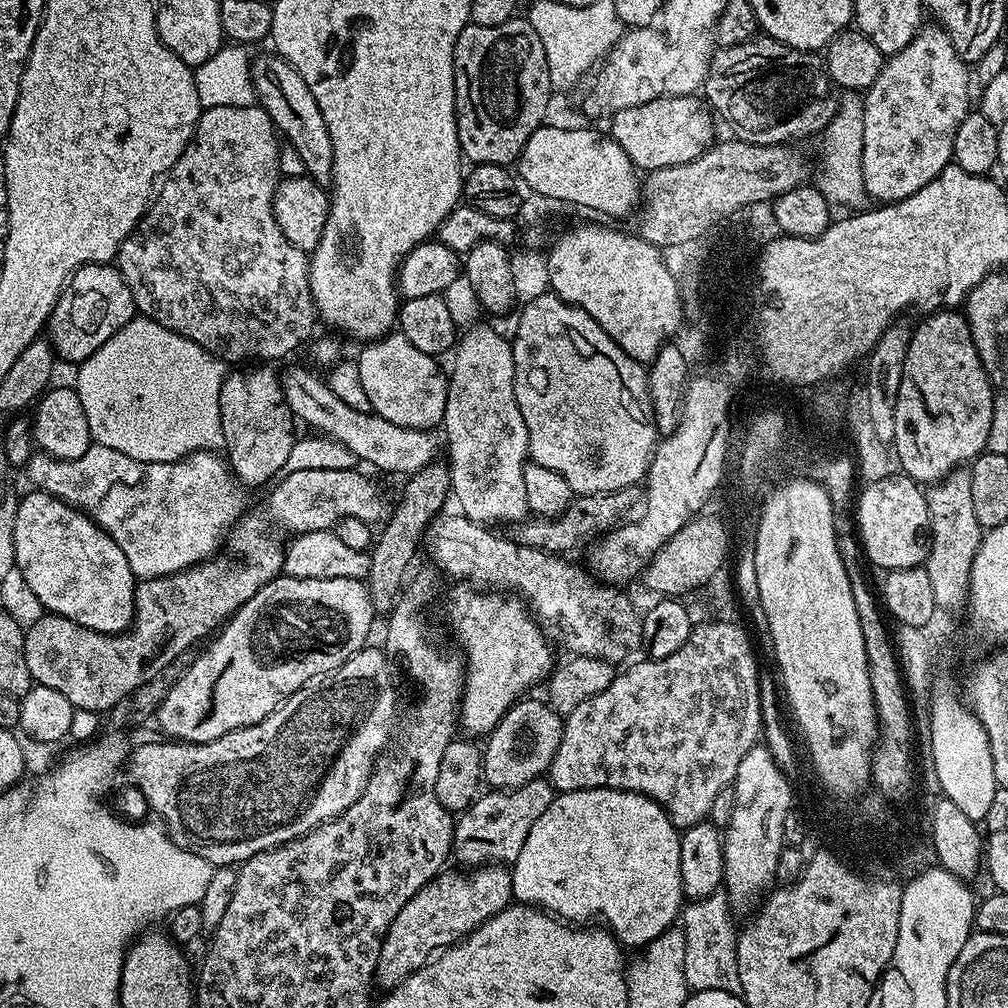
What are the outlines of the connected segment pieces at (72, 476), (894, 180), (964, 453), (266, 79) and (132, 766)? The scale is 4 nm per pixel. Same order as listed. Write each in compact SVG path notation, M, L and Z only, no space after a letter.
M96 444L88 448L82 458L59 460L47 454L33 454L26 465L29 485L41 492L65 500L72 508L84 512L126 554L130 570L140 580L155 576L173 576L194 564L202 564L217 551L216 539L231 529L245 515L244 492L227 463L209 452L195 452L174 462L142 462L110 450L110 446Z
M925 23L916 37L911 40L902 50L898 50L892 56L887 57L881 66L881 72L875 78L862 96L864 106L864 145L862 146L862 174L864 175L864 190L869 197L872 196L876 202L895 202L904 200L910 194L922 190L922 186L929 184L932 179L944 169L947 164L953 163L952 147L954 146L954 134L970 111L968 105L968 76L970 80L970 68L965 64L964 59L954 50L954 42L950 42L948 32L940 27L939 23Z
M937 310L912 328L912 337L902 367L901 386L894 406L894 436L899 471L921 486L943 480L954 469L967 465L985 451L990 438L990 418L994 418L994 387L979 360L967 319L956 310Z
M271 55L252 60L252 85L259 107L268 111L277 133L286 143L298 150L305 173L318 184L331 185L334 146L330 142L330 130L326 130L326 118L322 118L322 110L318 110L318 102L314 102L314 94L310 94L310 86L306 86L302 74L283 56Z
M365 646L355 652L342 666L338 666L326 676L305 684L285 700L279 708L275 708L264 720L251 724L245 728L234 730L230 734L222 734L209 744L185 744L183 742L164 742L168 744L140 744L131 749L130 759L126 764L126 772L132 775L131 783L140 788L145 795L146 802L161 816L163 827L168 836L179 848L198 854L198 858L206 858L214 866L239 866L259 852L268 852L271 848L280 848L296 840L299 836L329 824L331 820L340 816L347 808L354 806L354 802L365 795L369 787L368 779L372 776L372 767L376 764L376 755L384 748L388 735L392 732L392 719L396 716L396 688L392 685L392 676L388 673L389 661L379 647Z

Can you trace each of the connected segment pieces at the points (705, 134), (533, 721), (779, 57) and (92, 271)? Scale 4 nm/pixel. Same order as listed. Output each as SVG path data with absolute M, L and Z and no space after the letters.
M695 95L663 96L642 106L623 108L611 117L610 135L640 170L669 168L690 162L712 147L713 113L703 99Z
M527 699L515 701L487 733L488 745L482 748L482 780L489 789L517 788L543 777L562 742L564 720L561 716L549 708L543 699Z
M767 34L757 35L745 44L713 51L708 66L708 77L702 85L703 99L717 117L725 116L734 127L741 128L744 131L741 133L753 144L777 146L785 145L788 136L796 136L799 132L808 136L811 132L819 133L827 128L838 107L834 96L832 100L832 91L834 85L829 80L827 67L819 55L799 52L797 48L773 40Z
M87 264L76 271L71 280L68 281L65 289L61 292L54 310L46 320L46 336L50 341L55 355L64 360L76 360L82 362L98 350L113 336L126 322L130 322L137 315L136 303L132 297L130 286L122 278L120 269L112 264Z

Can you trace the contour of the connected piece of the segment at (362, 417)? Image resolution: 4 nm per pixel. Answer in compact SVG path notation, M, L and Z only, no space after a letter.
M332 393L330 415L325 417L310 416L307 427L321 426L321 433L328 438L343 444L351 450L359 461L372 464L386 472L396 472L404 476L425 468L435 461L436 440L433 433L420 428L398 426L387 422L376 413L352 408Z

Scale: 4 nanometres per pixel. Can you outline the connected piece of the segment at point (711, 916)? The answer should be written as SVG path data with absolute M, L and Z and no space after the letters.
M717 892L701 900L691 901L683 909L682 931L686 942L683 974L691 991L722 990L723 993L741 997L742 982L737 964L738 930L732 924L731 908L727 895Z

